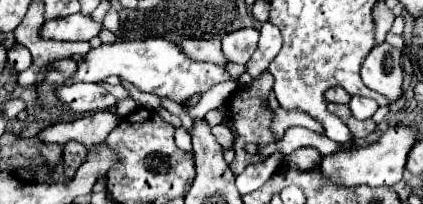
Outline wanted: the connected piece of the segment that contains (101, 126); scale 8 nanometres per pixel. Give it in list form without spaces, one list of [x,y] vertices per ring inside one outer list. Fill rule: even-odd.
[[[99,111],[91,117],[77,119],[73,123],[55,123],[45,127],[37,137],[43,143],[67,143],[67,141],[79,141],[85,143],[87,149],[93,149],[95,145],[103,143],[105,137],[113,127],[117,127],[119,117],[107,111]]]

